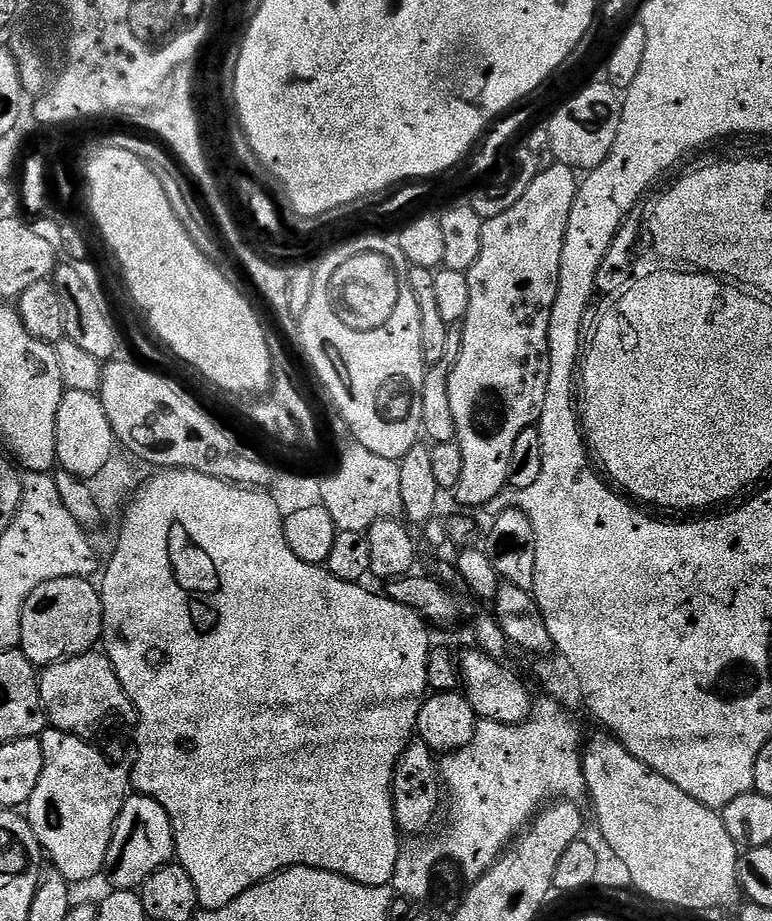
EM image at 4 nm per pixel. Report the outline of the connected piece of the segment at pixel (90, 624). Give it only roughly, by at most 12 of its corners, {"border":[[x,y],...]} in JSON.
{"border":[[42,582],[22,610],[19,651],[37,669],[101,643],[100,590]]}

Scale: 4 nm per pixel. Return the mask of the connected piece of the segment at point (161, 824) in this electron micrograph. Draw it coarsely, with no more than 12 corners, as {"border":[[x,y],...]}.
{"border":[[125,799],[104,863],[116,890],[136,890],[176,851],[166,810]]}

